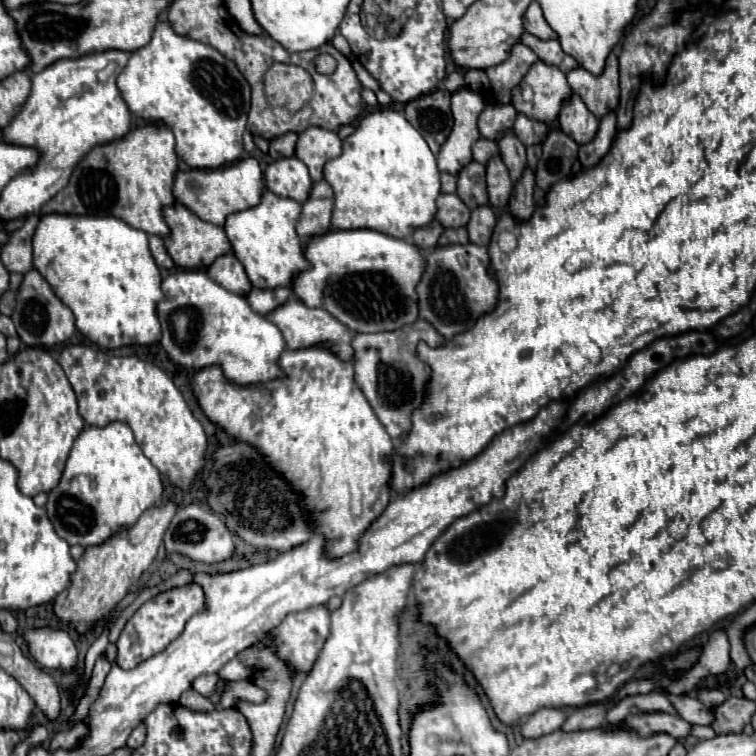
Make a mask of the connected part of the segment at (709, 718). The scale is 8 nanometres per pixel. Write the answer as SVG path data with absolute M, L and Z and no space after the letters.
M664 692L670 704L676 708L676 712L688 720L690 724L712 724L714 722L714 712L706 708L698 698L688 696L688 694L670 694Z

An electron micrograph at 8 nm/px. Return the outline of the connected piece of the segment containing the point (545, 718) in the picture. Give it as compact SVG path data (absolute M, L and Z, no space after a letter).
M542 708L534 712L524 724L522 724L522 734L524 738L538 738L544 734L550 734L558 730L566 720L566 710L560 708Z

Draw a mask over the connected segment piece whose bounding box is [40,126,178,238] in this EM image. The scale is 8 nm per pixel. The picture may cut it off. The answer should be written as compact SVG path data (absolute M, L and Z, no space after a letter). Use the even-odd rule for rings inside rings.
M142 126L128 132L124 138L110 142L106 146L94 148L72 172L70 182L64 190L60 190L52 200L48 200L40 214L72 214L72 216L114 216L134 228L152 230L150 234L158 234L162 238L170 236L170 228L164 222L164 206L176 204L172 186L174 176L178 172L178 156L174 152L174 134L168 128Z

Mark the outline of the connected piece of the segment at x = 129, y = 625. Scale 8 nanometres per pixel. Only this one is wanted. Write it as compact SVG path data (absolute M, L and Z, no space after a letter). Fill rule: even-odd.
M192 582L192 584L186 584L186 586L180 586L180 588L172 588L172 590L166 590L162 594L158 594L156 598L144 602L136 612L134 616L126 622L118 642L116 642L116 648L118 648L118 658L116 658L116 664L124 670L130 670L134 666L138 666L140 662L160 654L172 640L176 640L182 632L184 632L184 626L186 622L202 612L206 606L206 598L204 598L204 590Z

